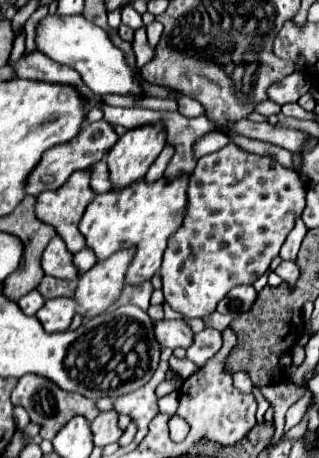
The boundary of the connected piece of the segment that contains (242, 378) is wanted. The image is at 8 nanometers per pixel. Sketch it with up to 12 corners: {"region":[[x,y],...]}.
{"region":[[235,373],[233,385],[243,393],[253,391],[247,373]]}

